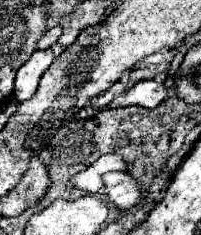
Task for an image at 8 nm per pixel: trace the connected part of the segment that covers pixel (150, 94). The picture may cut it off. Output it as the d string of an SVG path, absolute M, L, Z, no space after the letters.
M141 80L137 84L133 84L133 88L121 92L119 96L115 96L115 100L99 110L93 110L93 114L99 114L103 110L109 108L121 108L121 106L145 106L145 108L155 108L159 102L163 102L167 98L167 90L163 84L157 84L155 80Z

